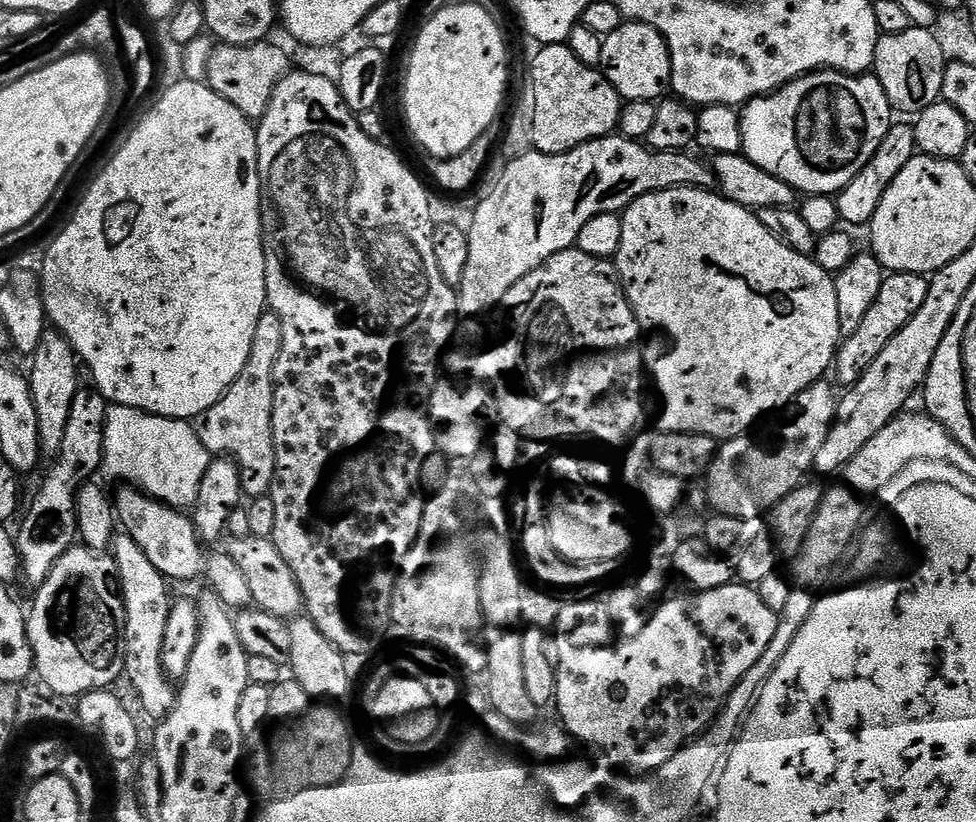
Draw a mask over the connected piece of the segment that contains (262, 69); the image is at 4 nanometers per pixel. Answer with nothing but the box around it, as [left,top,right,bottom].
[206,42,290,121]

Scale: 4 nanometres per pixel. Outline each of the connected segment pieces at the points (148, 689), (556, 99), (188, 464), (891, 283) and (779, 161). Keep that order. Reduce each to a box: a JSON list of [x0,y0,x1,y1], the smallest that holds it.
[[110,534,177,722],[530,43,622,154],[103,404,210,510],[834,272,929,386],[740,70,894,196]]

